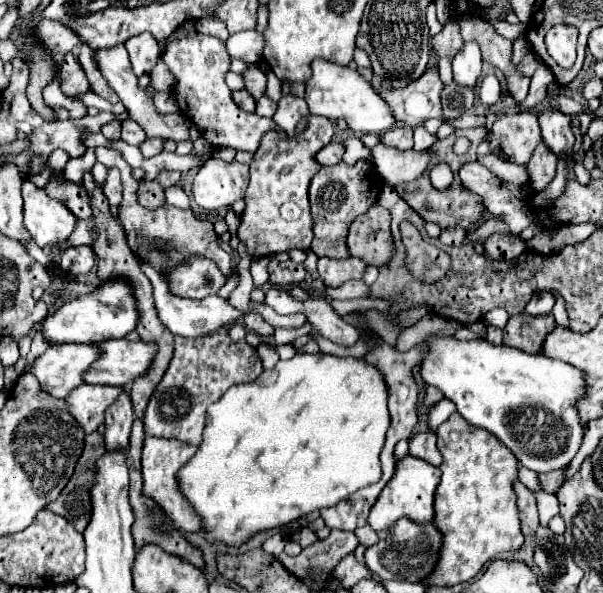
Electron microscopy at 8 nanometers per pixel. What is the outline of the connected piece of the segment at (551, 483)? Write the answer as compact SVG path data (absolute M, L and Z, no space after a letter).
M565 466L563 470L547 472L547 474L537 474L541 488L543 488L545 492L549 492L549 494L555 494L555 492L563 486L563 482L565 482L565 472L567 472L567 466Z

